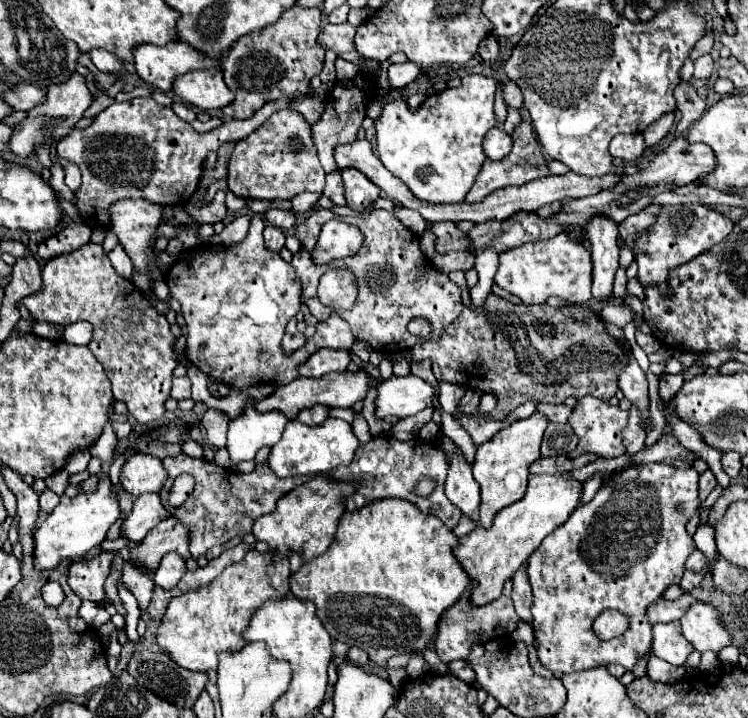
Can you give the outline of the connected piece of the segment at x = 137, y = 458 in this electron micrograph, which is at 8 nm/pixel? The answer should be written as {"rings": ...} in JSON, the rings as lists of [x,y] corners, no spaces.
{"rings":[[[136,453],[122,467],[122,487],[138,497],[142,493],[158,493],[164,487],[168,473],[162,461],[148,453]]]}

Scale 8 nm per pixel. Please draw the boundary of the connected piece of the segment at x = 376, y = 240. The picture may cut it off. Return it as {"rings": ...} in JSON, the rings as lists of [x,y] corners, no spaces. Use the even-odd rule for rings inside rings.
{"rings":[[[372,211],[368,217],[358,217],[354,225],[362,231],[364,243],[360,251],[342,261],[330,263],[328,269],[350,269],[358,283],[358,297],[352,309],[338,315],[348,321],[354,337],[372,345],[374,351],[384,355],[400,355],[406,347],[416,345],[420,339],[408,331],[408,323],[414,317],[424,317],[432,331],[428,339],[438,339],[440,331],[452,323],[462,307],[460,287],[448,279],[448,275],[436,271],[424,253],[420,251],[420,237],[404,227],[390,211]]]}

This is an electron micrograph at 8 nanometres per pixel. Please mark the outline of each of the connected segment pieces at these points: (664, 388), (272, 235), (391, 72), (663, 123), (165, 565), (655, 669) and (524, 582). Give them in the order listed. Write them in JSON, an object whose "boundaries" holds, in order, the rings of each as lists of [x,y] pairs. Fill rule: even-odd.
{"boundaries":[[[[682,373],[662,377],[662,379],[660,379],[660,391],[658,391],[660,397],[662,397],[664,401],[672,399],[672,395],[676,395],[676,391],[680,391],[682,383],[684,383],[684,375],[682,375]]],[[[272,225],[264,227],[264,243],[270,251],[280,251],[284,247],[284,233]]],[[[406,61],[406,63],[392,63],[390,69],[388,69],[388,79],[390,79],[390,85],[392,87],[404,87],[408,83],[412,83],[418,75],[420,75],[420,67],[412,61]]],[[[672,113],[662,115],[658,121],[654,121],[654,123],[652,123],[652,127],[648,127],[648,131],[644,131],[644,133],[642,133],[642,135],[644,135],[644,139],[646,139],[646,145],[650,147],[650,145],[658,143],[658,141],[660,141],[668,131],[670,131],[672,121],[674,121],[674,115],[672,115]]],[[[168,553],[164,555],[160,567],[156,569],[156,575],[154,575],[154,583],[158,587],[164,587],[164,589],[172,589],[180,577],[186,573],[186,563],[180,555],[176,553]]],[[[652,653],[652,657],[648,659],[648,677],[654,681],[662,681],[662,683],[674,683],[685,677],[685,671],[682,666],[664,663]]],[[[526,565],[520,567],[520,571],[516,571],[514,575],[514,591],[512,591],[512,601],[514,601],[514,607],[516,607],[516,613],[522,621],[530,623],[532,621],[532,613],[530,613],[530,607],[532,607],[532,587],[528,583],[528,575],[526,575]]]]}

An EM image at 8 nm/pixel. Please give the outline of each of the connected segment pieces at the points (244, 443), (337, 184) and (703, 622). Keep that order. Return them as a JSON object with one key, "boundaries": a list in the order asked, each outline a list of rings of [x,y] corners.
{"boundaries":[[[[254,401],[244,405],[244,415],[230,421],[228,427],[228,453],[230,453],[230,471],[236,473],[240,461],[254,461],[256,453],[262,447],[276,445],[280,439],[286,417],[279,411],[256,413]]],[[[340,173],[326,175],[324,195],[326,195],[334,205],[346,205],[346,199],[344,199],[344,185],[342,185],[342,177],[340,177]]],[[[708,603],[692,605],[680,619],[684,637],[694,645],[696,651],[718,653],[722,647],[732,643],[732,635],[722,625],[720,613]]]]}

